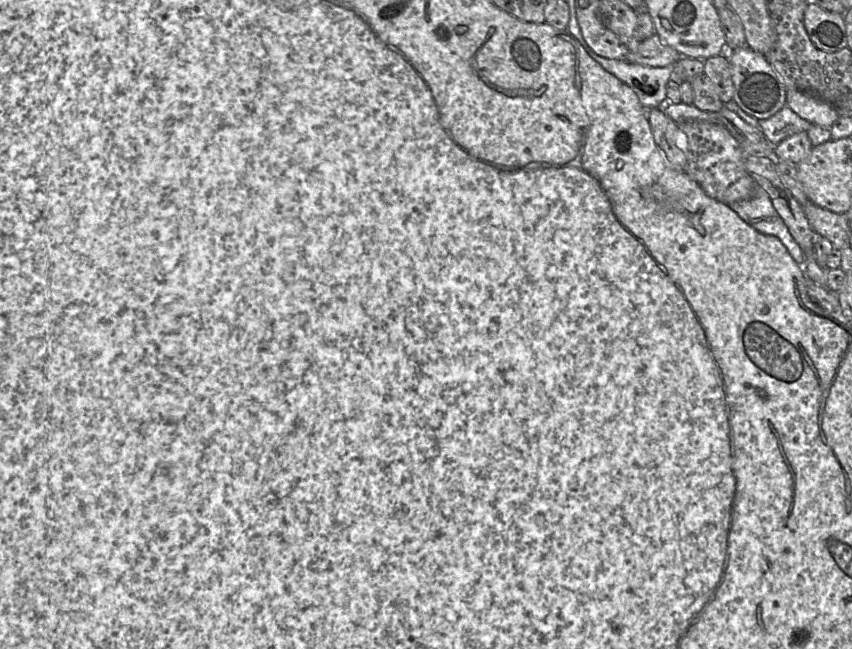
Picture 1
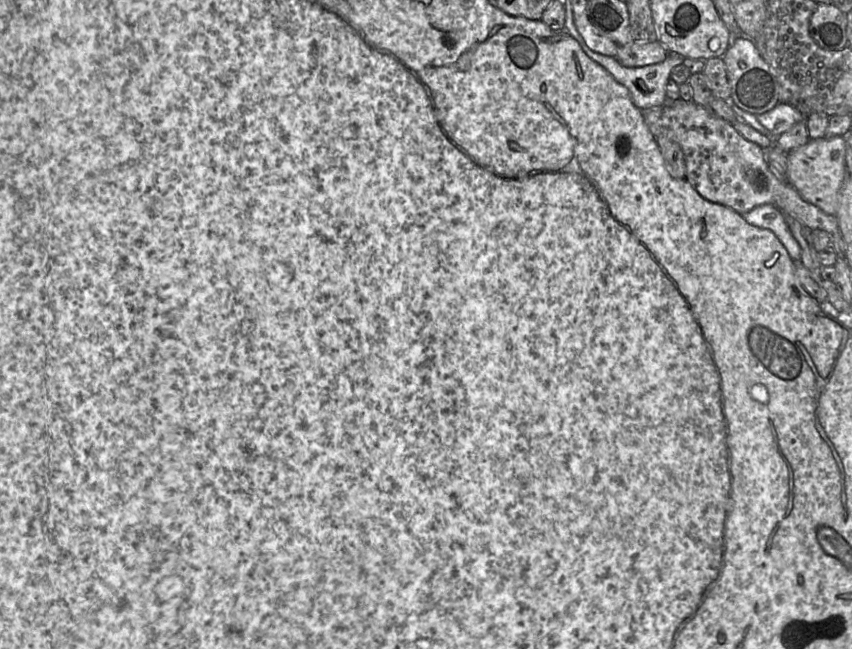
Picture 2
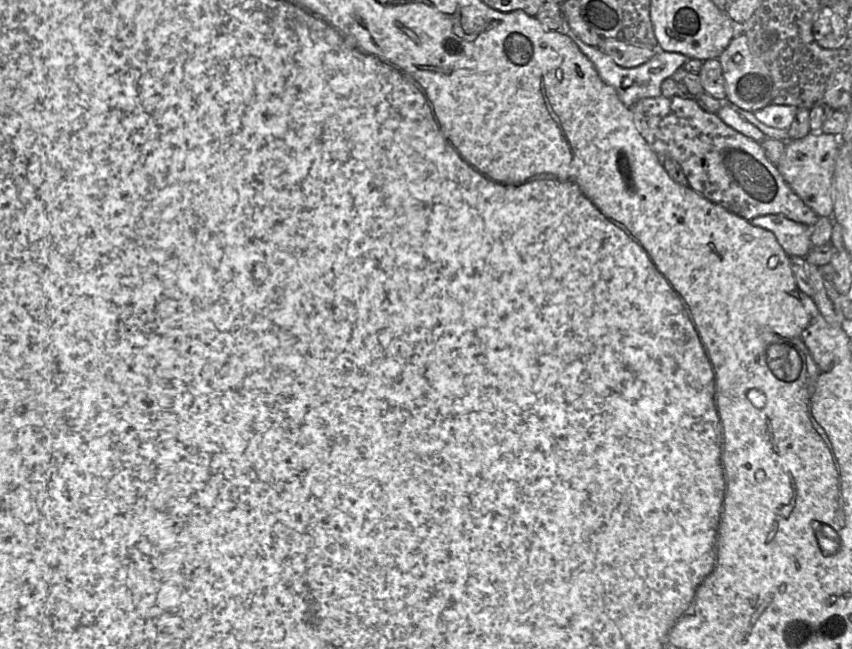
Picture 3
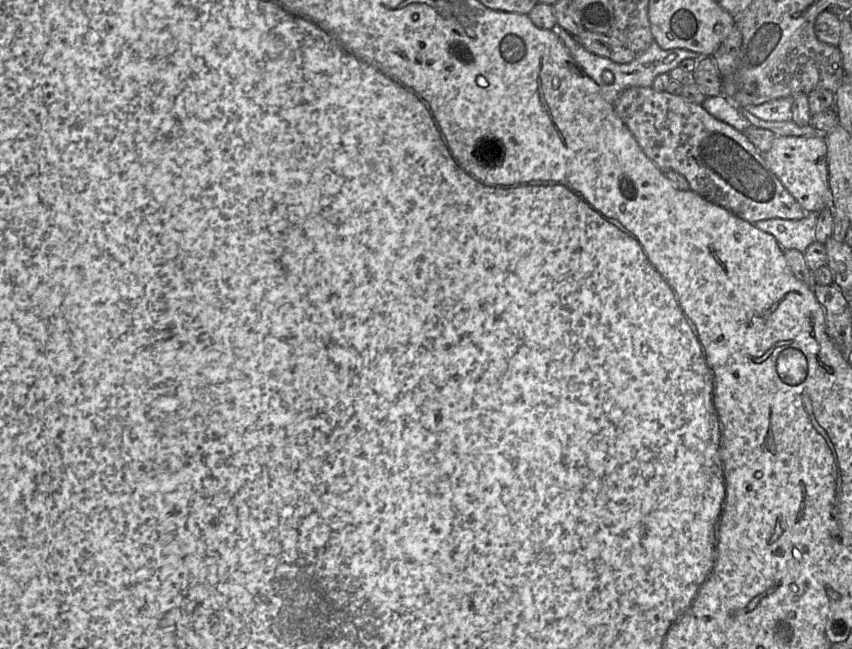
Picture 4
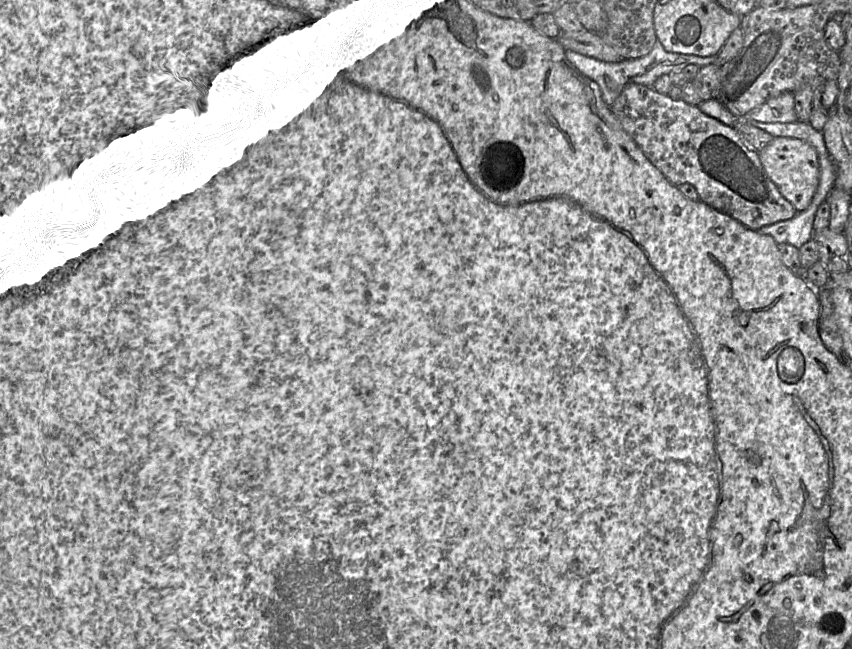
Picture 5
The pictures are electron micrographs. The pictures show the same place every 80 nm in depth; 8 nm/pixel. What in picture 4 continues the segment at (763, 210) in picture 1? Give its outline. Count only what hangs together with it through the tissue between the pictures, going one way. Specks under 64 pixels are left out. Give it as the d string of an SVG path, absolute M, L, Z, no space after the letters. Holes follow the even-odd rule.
M808 213L802 219L773 218L761 220L754 225L772 234L783 250L797 249L802 253L815 241L817 213Z

